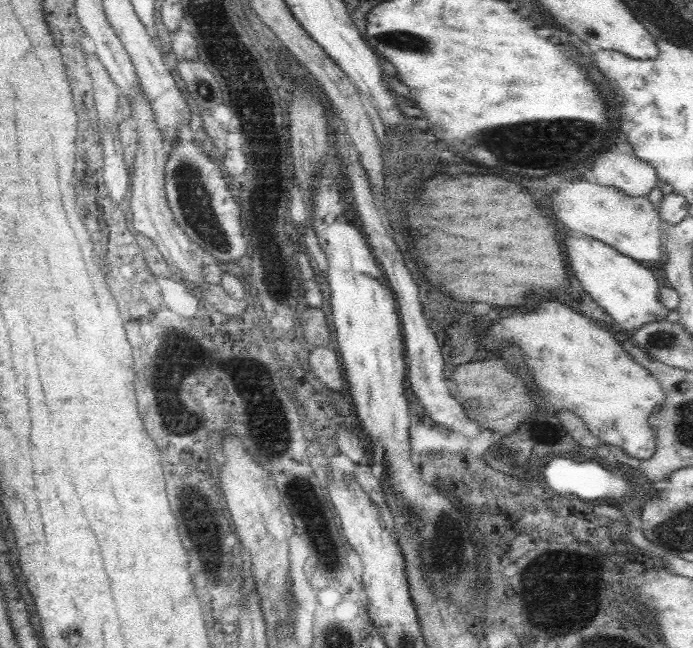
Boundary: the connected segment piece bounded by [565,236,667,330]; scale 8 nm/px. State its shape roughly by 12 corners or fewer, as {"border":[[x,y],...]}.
{"border":[[585,236],[565,238],[583,292],[635,330],[661,321],[657,278]]}

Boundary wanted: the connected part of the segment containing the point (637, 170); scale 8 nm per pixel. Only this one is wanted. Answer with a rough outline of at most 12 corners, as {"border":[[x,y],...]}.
{"border":[[625,140],[592,157],[589,178],[627,196],[660,184]]}

